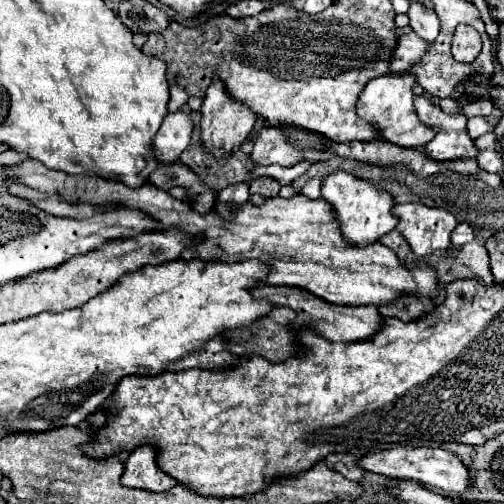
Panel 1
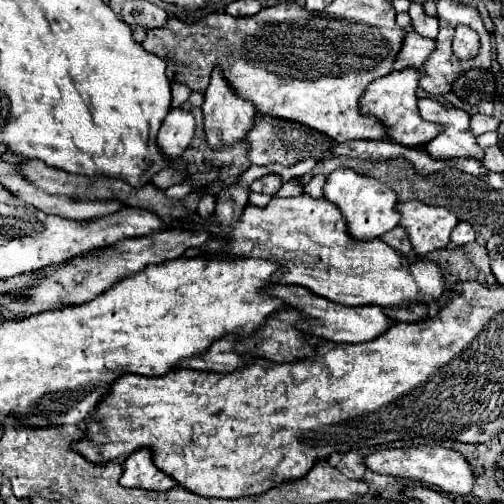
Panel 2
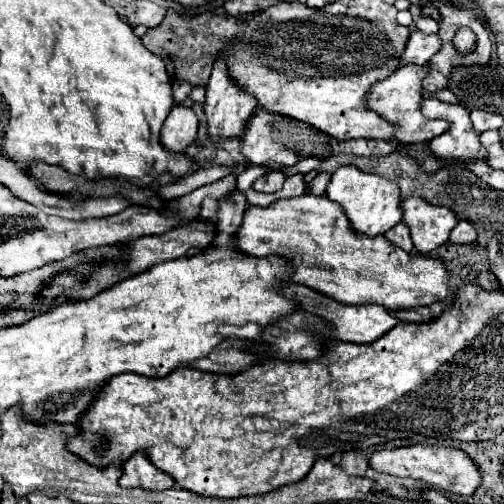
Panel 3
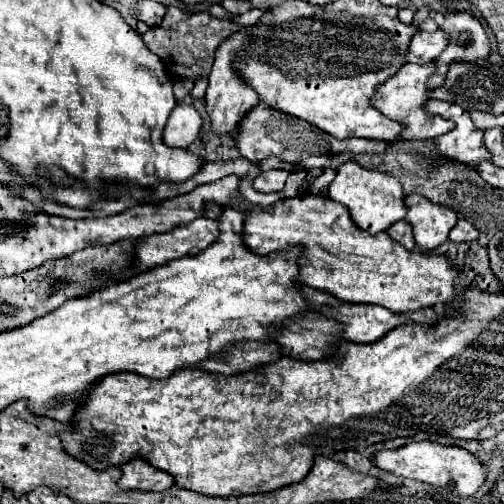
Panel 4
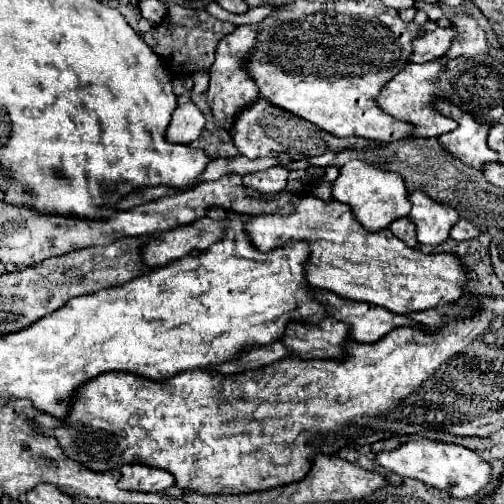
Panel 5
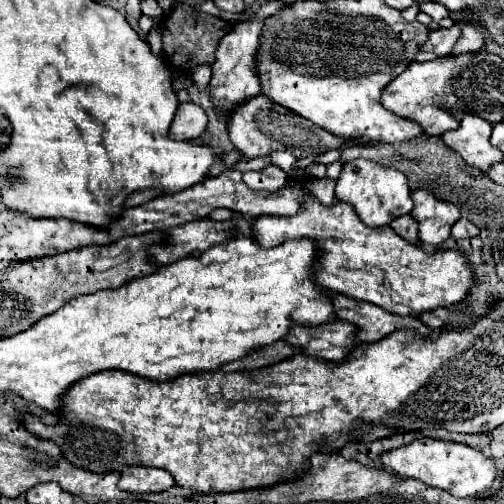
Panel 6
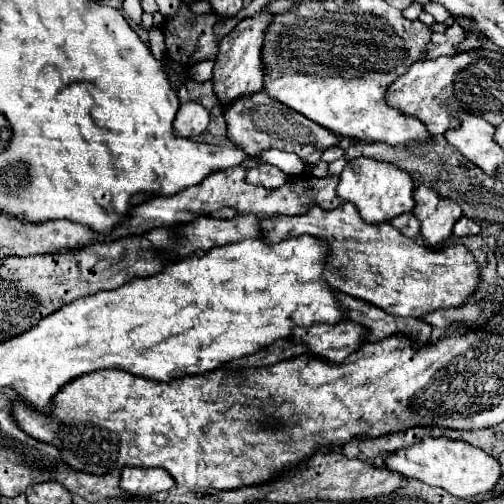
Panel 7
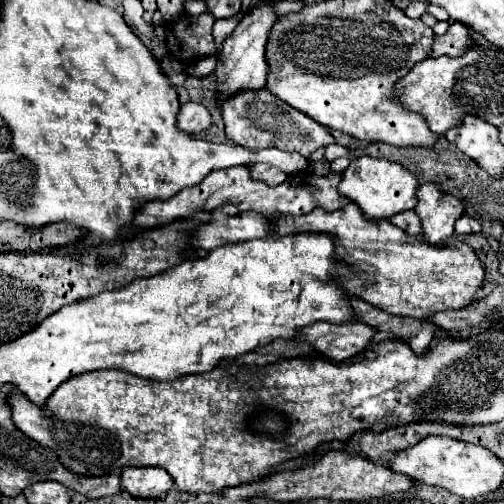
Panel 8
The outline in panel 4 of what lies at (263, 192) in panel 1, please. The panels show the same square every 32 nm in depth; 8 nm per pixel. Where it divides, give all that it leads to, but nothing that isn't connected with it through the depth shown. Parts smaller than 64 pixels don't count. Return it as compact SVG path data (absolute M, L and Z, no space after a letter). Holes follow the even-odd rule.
M268 170L268 172L262 172L254 182L254 190L258 192L278 192L284 188L284 182L288 178L288 172L286 170Z

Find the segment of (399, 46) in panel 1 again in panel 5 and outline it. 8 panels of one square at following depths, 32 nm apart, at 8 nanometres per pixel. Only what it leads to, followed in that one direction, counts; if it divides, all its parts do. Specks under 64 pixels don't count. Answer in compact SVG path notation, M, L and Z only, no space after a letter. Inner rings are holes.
M436 28L434 32L424 32L412 42L410 62L424 64L440 58L450 48L454 34L456 32L452 32L452 28Z

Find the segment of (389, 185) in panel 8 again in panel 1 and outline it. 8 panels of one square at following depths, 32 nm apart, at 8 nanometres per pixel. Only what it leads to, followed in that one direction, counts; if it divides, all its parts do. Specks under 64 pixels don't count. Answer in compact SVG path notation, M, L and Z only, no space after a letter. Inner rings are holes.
M334 172L324 178L322 198L328 204L332 204L332 210L342 230L342 238L350 246L374 244L384 234L388 234L392 228L396 228L396 216L392 216L392 206L394 206L392 194L382 192L382 188L368 184L366 180L356 180L348 172Z

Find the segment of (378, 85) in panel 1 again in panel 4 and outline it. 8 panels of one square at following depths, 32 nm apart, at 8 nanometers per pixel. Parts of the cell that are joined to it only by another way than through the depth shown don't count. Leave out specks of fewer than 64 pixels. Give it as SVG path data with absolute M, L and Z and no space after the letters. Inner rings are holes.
M432 62L430 64L422 64L422 66L418 66L418 64L404 64L404 68L400 68L394 76L390 76L386 82L382 82L376 88L376 92L374 92L372 100L370 100L370 104L378 112L382 112L386 118L390 118L390 120L394 120L394 122L404 126L404 130L400 132L400 140L432 140L436 136L442 136L450 128L454 128L450 124L450 120L440 118L440 116L430 118L424 112L424 104L428 100L426 94L430 92L426 88L426 80L428 80L428 76L432 72L434 72L434 64Z

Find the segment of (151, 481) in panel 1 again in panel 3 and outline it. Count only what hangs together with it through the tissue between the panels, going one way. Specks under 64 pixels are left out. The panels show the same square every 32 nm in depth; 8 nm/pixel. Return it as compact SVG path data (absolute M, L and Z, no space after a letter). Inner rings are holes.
M136 452L132 454L124 466L122 466L122 478L120 478L120 486L124 488L144 488L144 490L168 490L172 488L176 482L172 476L168 476L166 472L158 470L148 454L144 452Z

